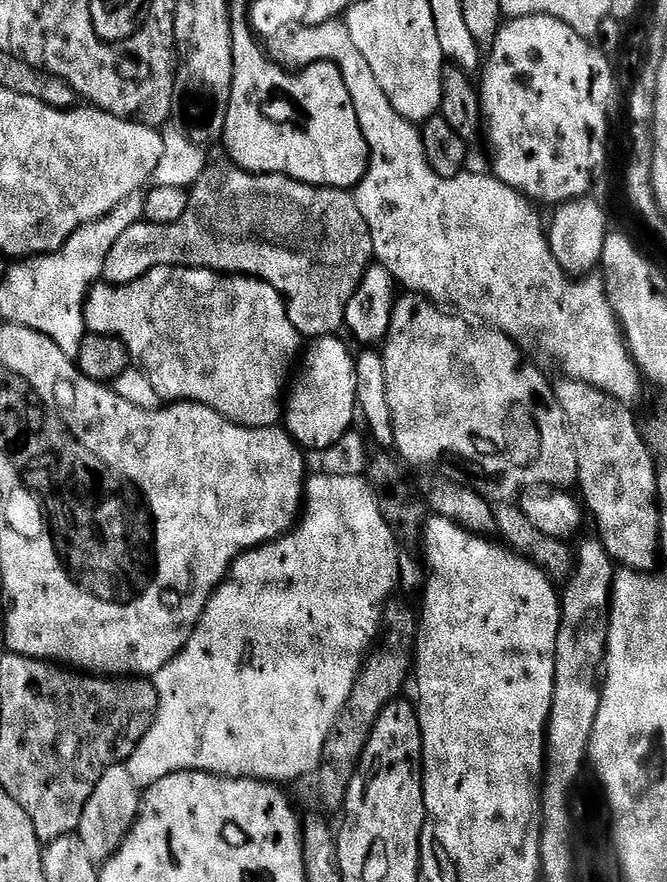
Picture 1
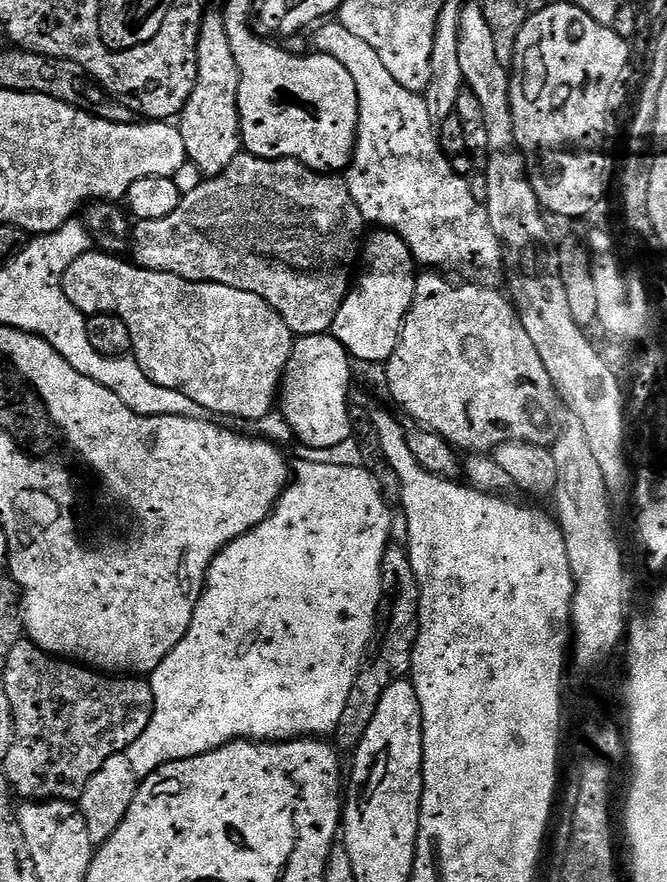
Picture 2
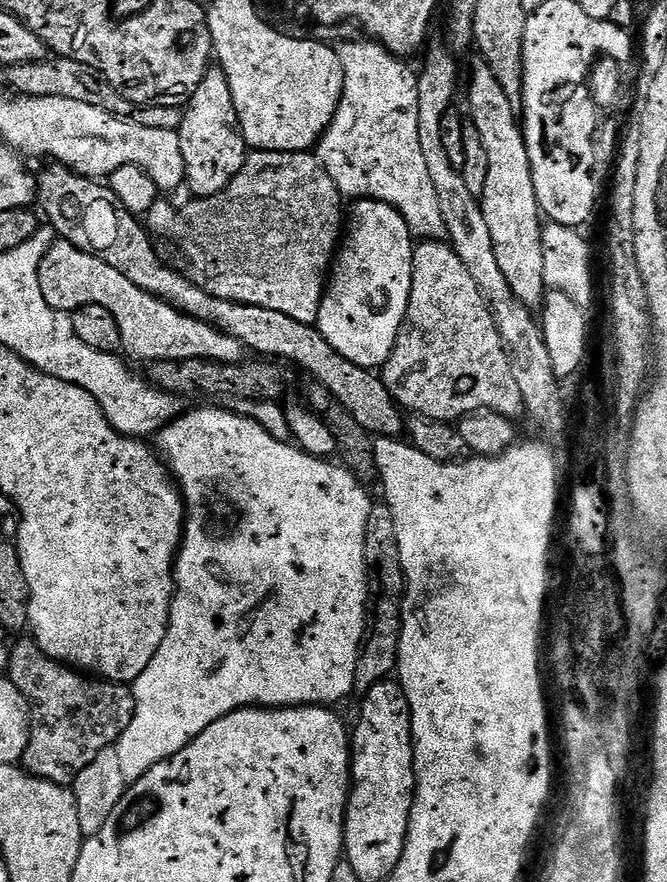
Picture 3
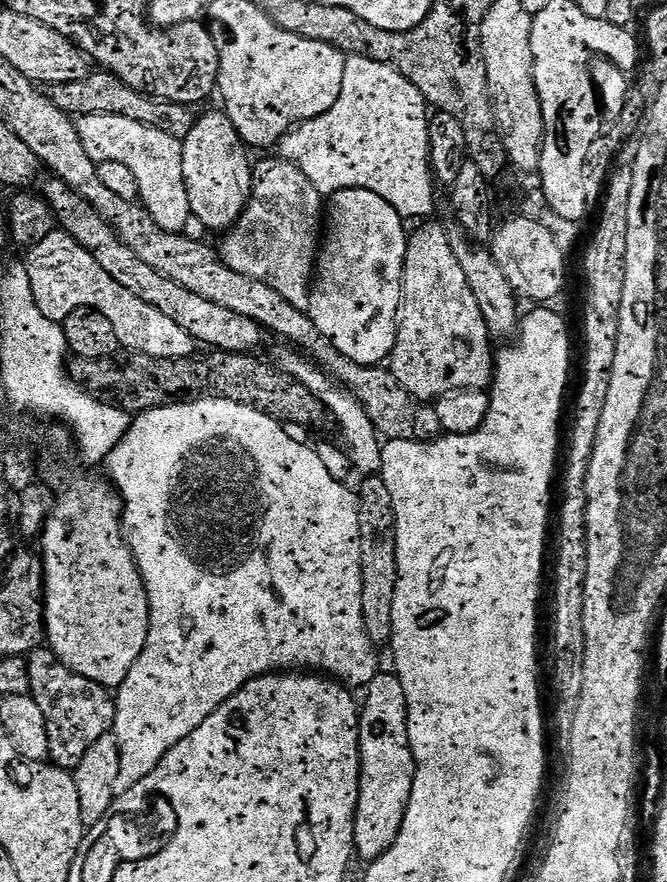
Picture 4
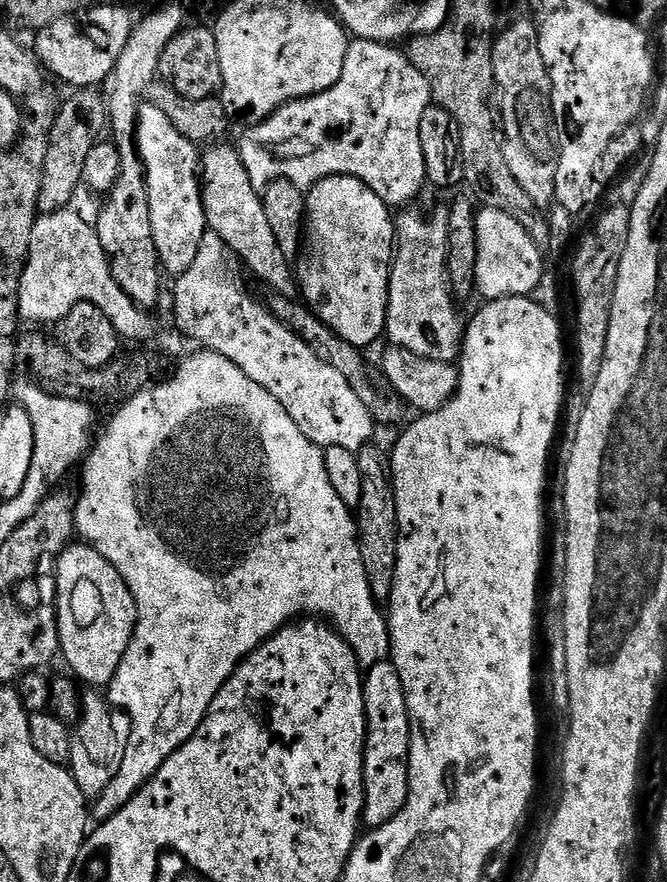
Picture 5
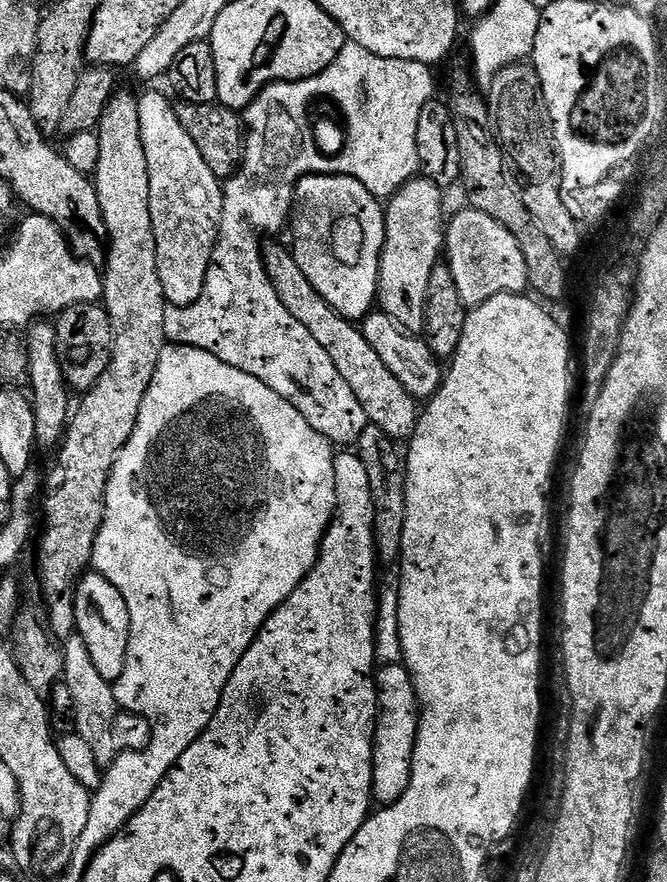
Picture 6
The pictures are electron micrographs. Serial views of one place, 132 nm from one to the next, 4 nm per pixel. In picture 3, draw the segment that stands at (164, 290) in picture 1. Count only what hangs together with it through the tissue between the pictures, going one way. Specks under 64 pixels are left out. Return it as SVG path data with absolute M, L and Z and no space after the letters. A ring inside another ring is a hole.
M53 244L40 267L40 281L42 298L46 298L51 308L69 314L87 304L97 303L98 296L92 283L100 284L99 299L106 302L110 314L116 316L122 334L123 351L128 351L136 360L216 360L219 364L239 364L245 359L243 344L225 332L217 332L214 325L195 320L193 316L179 312L164 300L134 286L134 282L123 279L110 266L101 264L98 258L78 250L73 244Z

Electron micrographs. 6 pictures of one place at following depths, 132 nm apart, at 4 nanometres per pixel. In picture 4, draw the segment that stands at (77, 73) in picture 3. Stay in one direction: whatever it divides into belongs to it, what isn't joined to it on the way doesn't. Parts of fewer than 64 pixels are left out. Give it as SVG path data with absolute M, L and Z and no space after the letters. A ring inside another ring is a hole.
M103 70L89 71L88 76L78 82L51 85L50 97L59 110L68 113L72 118L86 115L121 115L122 118L134 119L136 122L167 133L171 133L172 128L182 127L183 129L194 116L191 107L168 104L165 100L145 96L143 92L126 86L126 82L119 80L112 72Z

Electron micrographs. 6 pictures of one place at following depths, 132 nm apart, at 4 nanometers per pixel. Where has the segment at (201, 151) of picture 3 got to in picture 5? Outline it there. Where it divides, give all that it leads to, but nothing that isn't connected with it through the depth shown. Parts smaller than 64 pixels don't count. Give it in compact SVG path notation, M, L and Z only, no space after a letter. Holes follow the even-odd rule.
M216 142L202 156L202 195L204 197L204 213L208 219L210 231L218 234L228 247L229 253L241 265L244 264L268 287L276 291L280 298L292 298L298 292L298 280L290 258L282 250L274 230L270 226L270 218L264 209L261 193L256 193L252 185L253 173L244 165L244 156L228 142Z

